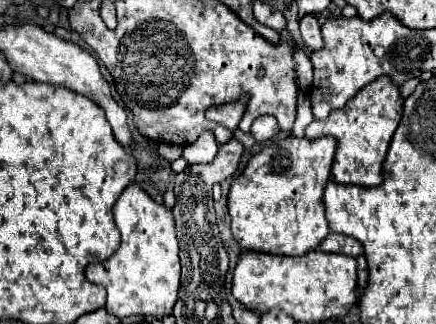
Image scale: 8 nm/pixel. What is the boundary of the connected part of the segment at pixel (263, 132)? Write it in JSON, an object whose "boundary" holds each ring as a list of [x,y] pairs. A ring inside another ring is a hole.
{"boundary":[[[260,116],[254,120],[250,134],[254,136],[254,140],[258,142],[266,142],[270,138],[274,138],[280,132],[278,128],[278,120],[274,116]]]}

